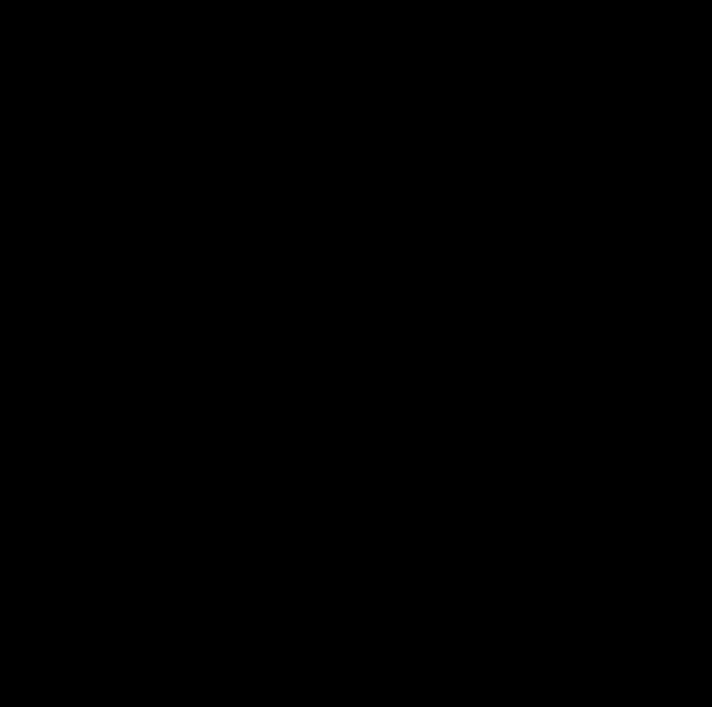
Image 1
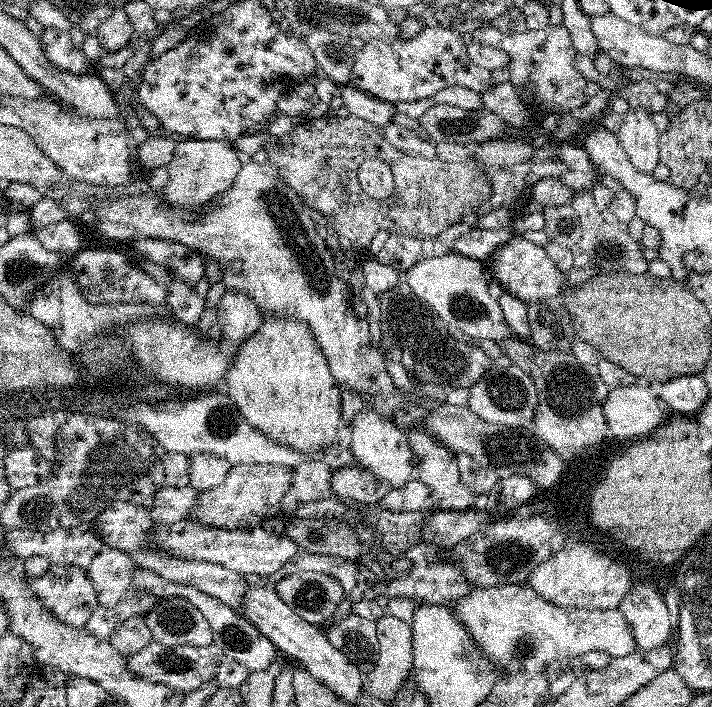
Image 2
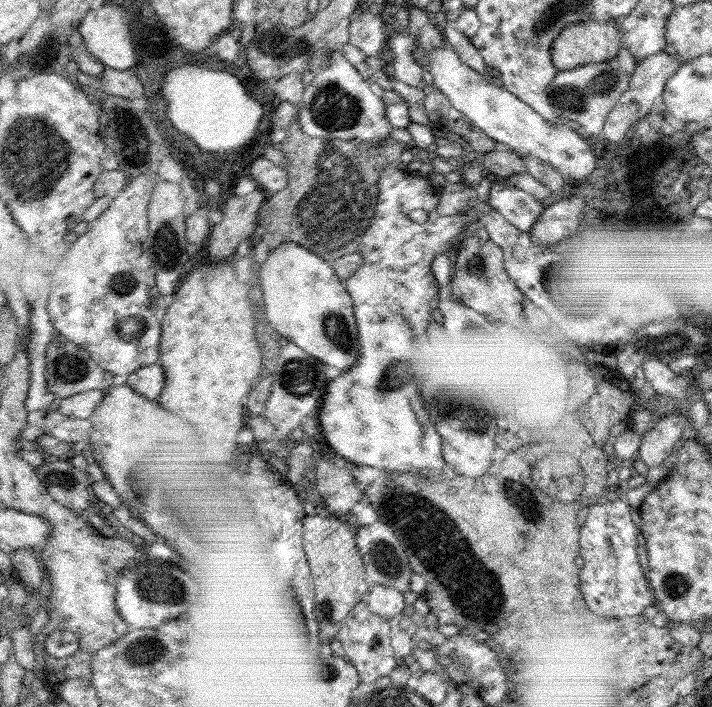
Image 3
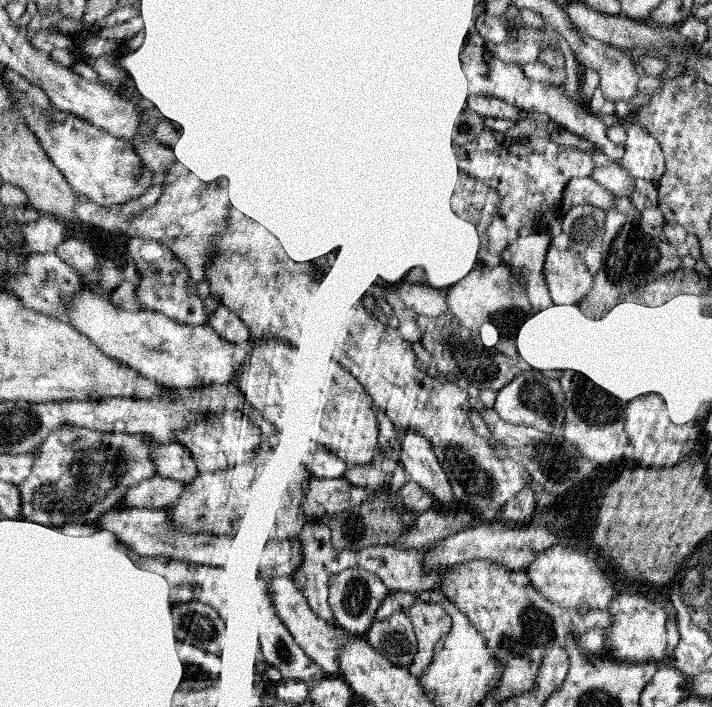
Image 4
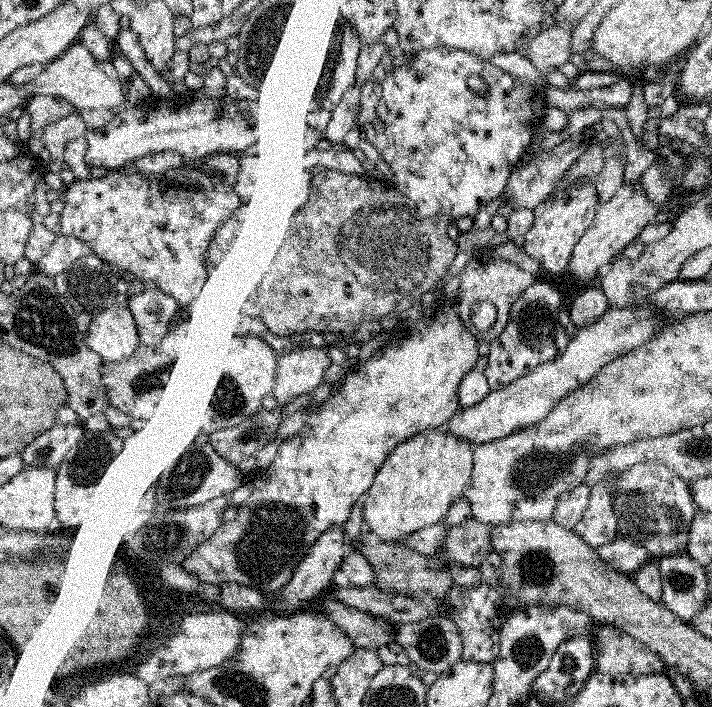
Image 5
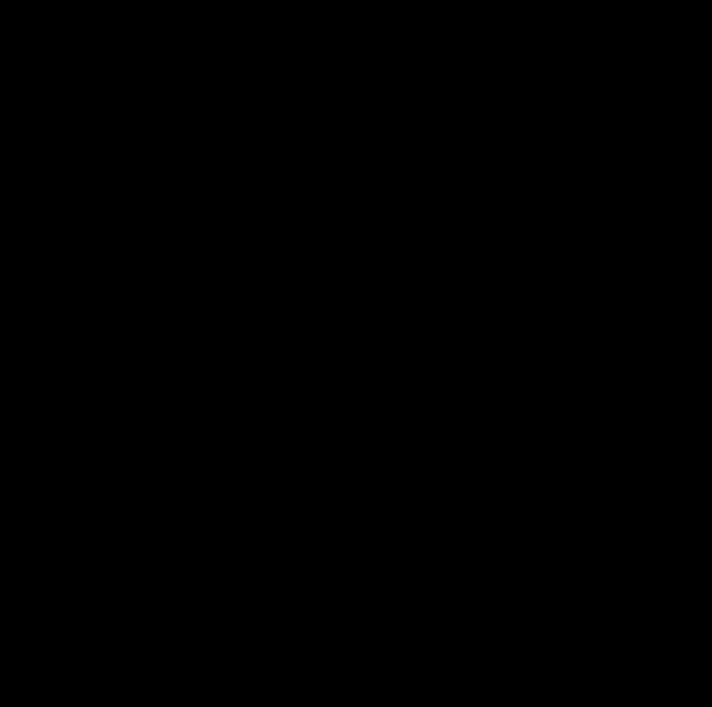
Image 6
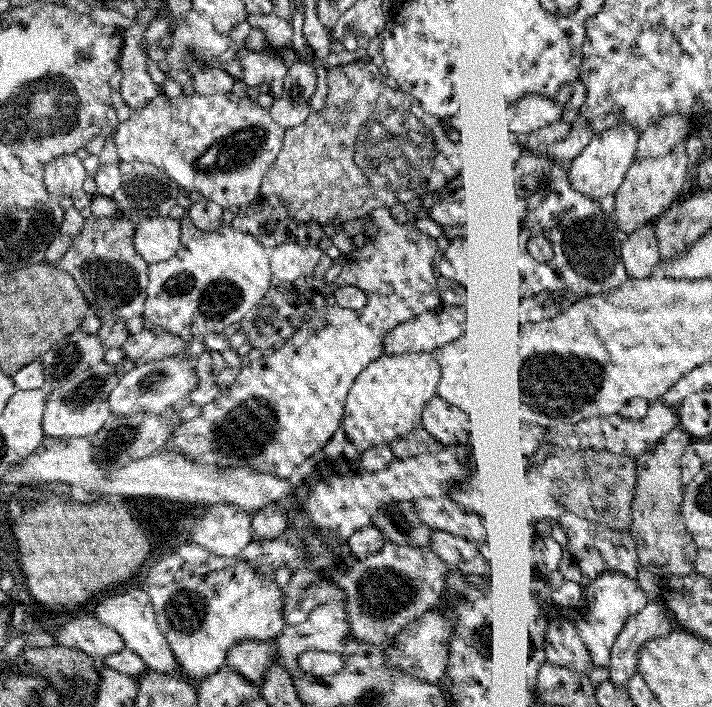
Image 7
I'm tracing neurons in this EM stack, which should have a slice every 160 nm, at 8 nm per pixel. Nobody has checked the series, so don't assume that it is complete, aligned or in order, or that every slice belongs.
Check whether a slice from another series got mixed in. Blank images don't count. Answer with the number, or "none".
3

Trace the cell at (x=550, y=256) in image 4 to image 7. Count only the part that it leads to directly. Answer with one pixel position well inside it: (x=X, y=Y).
(x=154, y=241)

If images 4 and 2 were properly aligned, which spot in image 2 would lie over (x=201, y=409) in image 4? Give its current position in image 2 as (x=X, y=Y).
(x=196, y=428)

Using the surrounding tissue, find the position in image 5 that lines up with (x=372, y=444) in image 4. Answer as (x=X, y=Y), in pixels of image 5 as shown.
(x=388, y=503)

